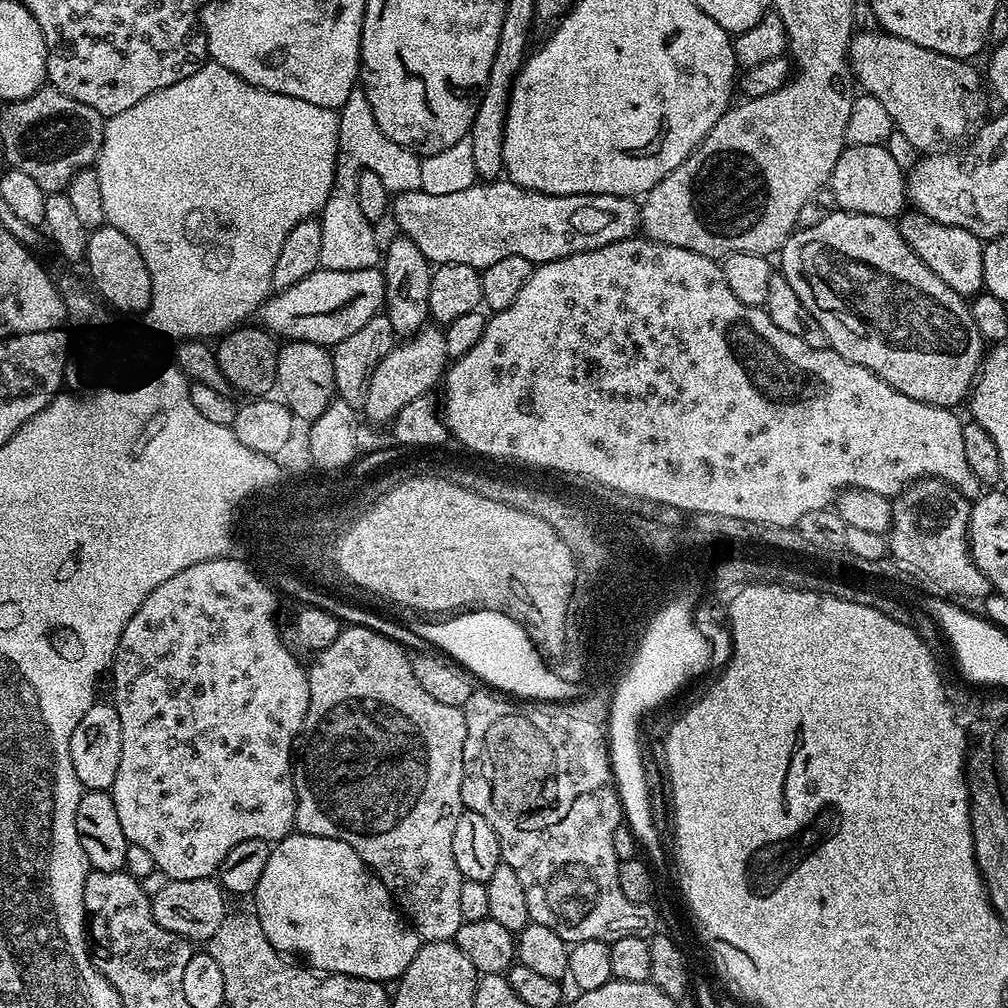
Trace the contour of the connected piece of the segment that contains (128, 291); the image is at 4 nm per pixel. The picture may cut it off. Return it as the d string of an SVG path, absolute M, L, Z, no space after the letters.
M111 226L91 229L88 234L84 260L86 265L88 264L89 277L87 276L87 279L90 284L90 279L92 279L91 287L109 308L117 313L147 313L149 311L150 294L152 293L150 270L146 270L146 262L142 262L142 254L138 254L138 246L134 246L134 242L130 242L130 238L126 238L126 234L122 234L122 230Z

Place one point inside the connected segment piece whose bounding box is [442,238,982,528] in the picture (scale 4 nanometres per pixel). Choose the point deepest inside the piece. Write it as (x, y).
(633, 365)

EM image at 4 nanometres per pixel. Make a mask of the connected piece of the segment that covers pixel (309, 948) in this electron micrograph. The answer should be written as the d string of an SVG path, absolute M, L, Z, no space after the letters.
M296 832L289 834L279 841L273 847L270 858L266 862L266 870L262 870L262 878L258 882L254 893L256 905L254 911L262 922L262 930L266 934L266 938L274 947L282 954L292 954L288 952L297 952L300 956L305 956L309 960L307 963L313 969L319 970L324 974L335 974L337 976L357 976L358 978L366 978L367 980L379 980L381 982L395 981L406 970L406 966L410 966L410 962L414 962L414 954L418 954L422 943L420 935L416 933L415 928L402 915L397 903L392 898L391 892L387 886L378 879L375 872L369 868L368 864L358 854L358 850L354 850L354 846L350 846L346 842L342 842L338 838L322 838L321 836L311 836L305 832Z

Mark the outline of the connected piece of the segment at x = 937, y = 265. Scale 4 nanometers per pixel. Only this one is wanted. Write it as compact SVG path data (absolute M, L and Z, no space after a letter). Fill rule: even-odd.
M908 210L899 217L898 227L902 238L954 290L965 298L979 296L985 291L984 287L984 244L970 230L958 226L946 226L937 220L931 220L928 216L922 216L915 210Z

